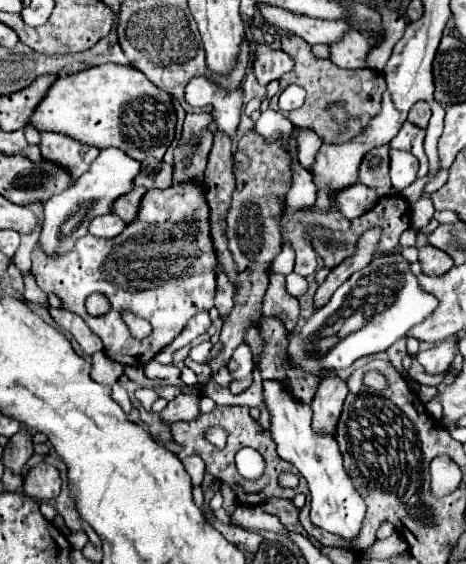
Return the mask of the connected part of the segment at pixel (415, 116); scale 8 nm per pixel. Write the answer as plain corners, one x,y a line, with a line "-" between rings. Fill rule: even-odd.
419,101
417,105
413,105
413,109
409,111
409,121
421,129
427,127
429,123
429,117
431,117
431,109
429,105
425,105
425,101

